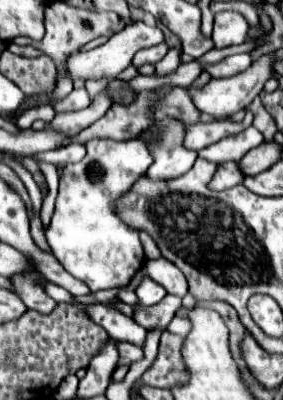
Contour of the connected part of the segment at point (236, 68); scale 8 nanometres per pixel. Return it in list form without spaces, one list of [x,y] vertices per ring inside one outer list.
[[[235,54],[221,60],[219,64],[205,65],[203,70],[209,72],[213,78],[227,78],[245,72],[249,66],[251,66],[249,54]]]

